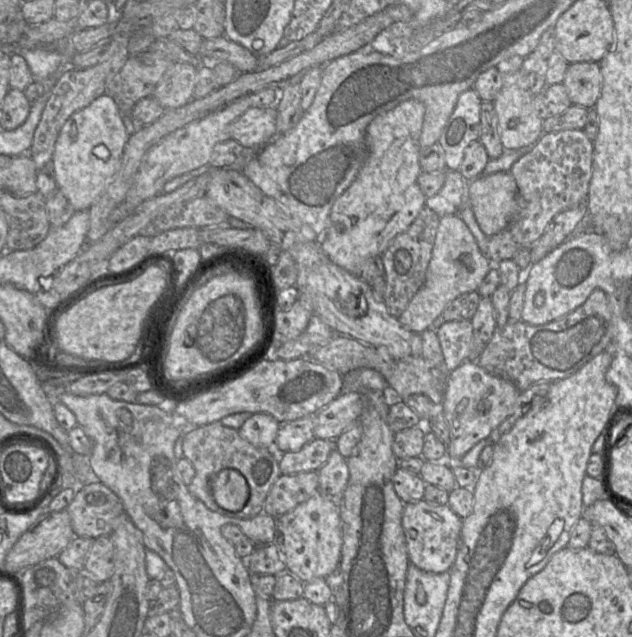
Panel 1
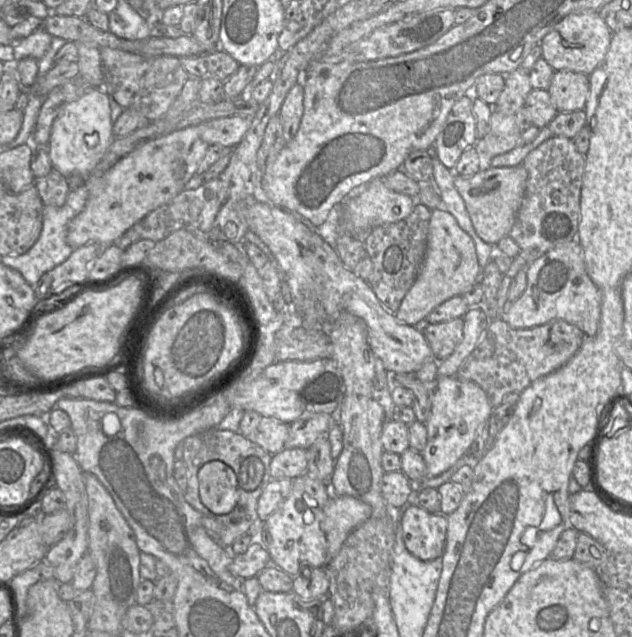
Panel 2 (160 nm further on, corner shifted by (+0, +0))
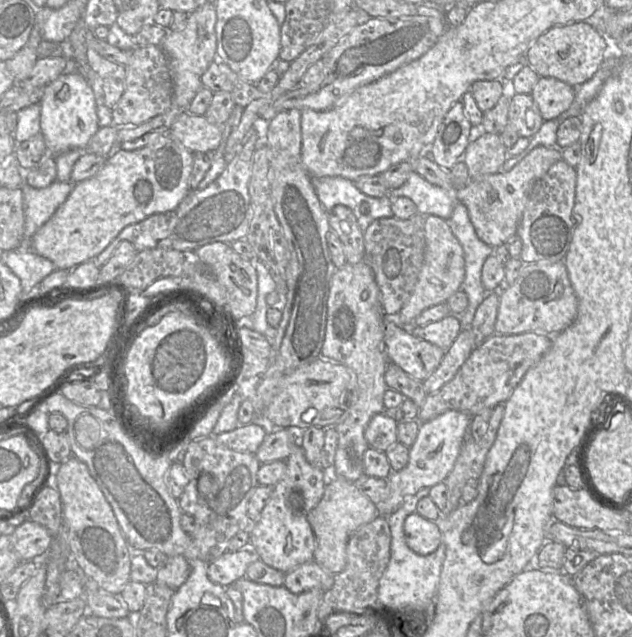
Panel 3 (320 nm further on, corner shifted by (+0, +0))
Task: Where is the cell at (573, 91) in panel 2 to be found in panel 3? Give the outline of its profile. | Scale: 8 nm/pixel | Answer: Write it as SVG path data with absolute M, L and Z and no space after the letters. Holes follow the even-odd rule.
M540 77L531 96L544 121L552 120L567 111L575 99L575 88L551 77Z

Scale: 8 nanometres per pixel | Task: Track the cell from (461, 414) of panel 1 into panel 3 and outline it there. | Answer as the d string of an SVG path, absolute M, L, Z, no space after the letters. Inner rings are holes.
M449 410L430 421L420 424L417 438L409 448L407 465L400 471L391 472L387 478L390 495L385 501L375 505L380 516L387 517L391 515L407 498L415 495L422 488L431 488L445 481L454 468L466 440L471 417L464 412Z

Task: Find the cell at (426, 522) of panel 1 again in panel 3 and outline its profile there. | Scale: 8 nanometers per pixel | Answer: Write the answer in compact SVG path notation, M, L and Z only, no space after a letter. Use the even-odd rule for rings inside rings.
M417 512L407 516L403 529L407 546L417 555L430 555L443 543L439 522L430 521Z

